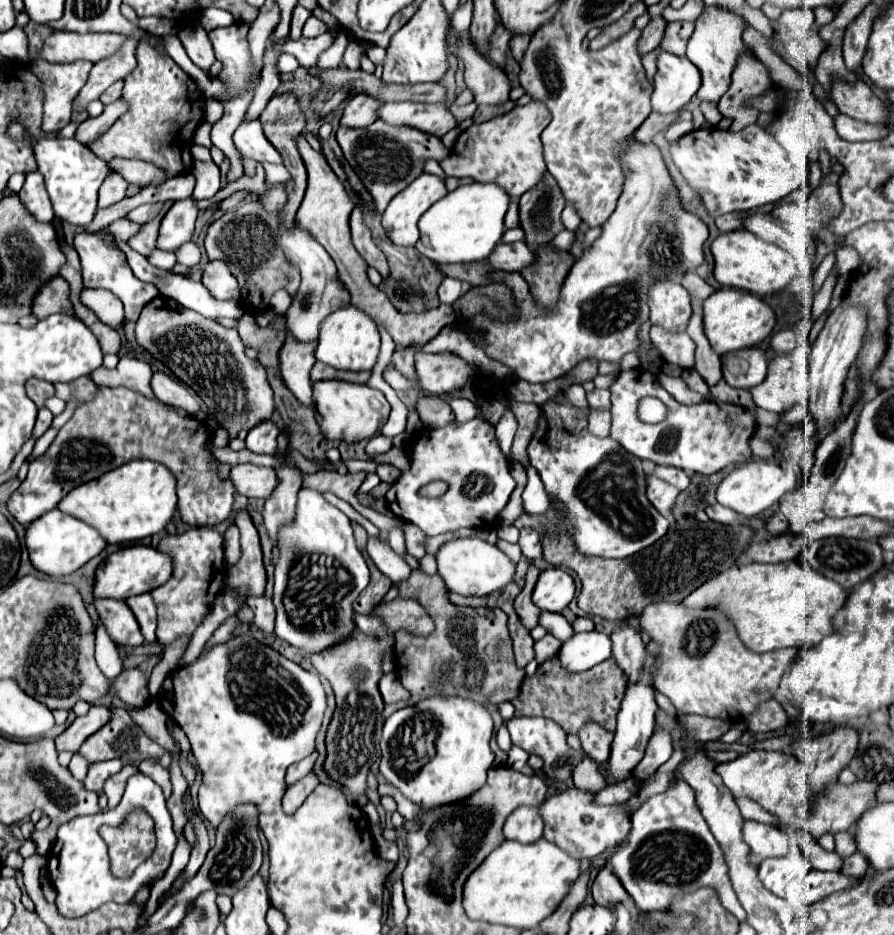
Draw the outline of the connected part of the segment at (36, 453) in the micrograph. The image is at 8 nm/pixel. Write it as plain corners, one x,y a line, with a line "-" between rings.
49,428
37,442
35,442
35,448
33,448
33,452
31,452
31,456
27,456
27,460
25,462
33,462
35,458
39,458
47,448
49,448
49,444
53,442
53,438
55,438
55,434
57,434
57,430
53,430
53,428

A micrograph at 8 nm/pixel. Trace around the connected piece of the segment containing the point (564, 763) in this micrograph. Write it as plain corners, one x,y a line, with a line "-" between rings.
513,718
507,722
507,728
509,728
513,744
521,746
527,754
535,754
535,756
543,758
543,772
547,778
555,778
559,782
565,782
571,778
575,766
583,760
581,752
573,750
567,744
565,730
557,722
553,722
551,718

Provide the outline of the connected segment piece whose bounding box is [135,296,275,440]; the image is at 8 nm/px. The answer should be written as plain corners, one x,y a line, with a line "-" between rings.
155,298
147,304
135,326
137,342
161,360
181,382
203,398
207,412
221,428
229,432
229,440
241,430
251,430
261,422
271,420
275,412
273,390
267,382
267,368
255,358
245,356
245,344
235,328
219,326
197,312
175,306
169,298

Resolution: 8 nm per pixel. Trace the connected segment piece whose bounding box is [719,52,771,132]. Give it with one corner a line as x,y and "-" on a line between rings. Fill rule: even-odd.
753,52
741,54
737,60
737,66
731,74
731,86
719,100
719,110
723,116
731,116
733,124
731,130
743,130
749,124
755,124
759,110
755,108
743,108
743,102
747,98
759,96
769,86
769,72
763,66
761,60
755,58

